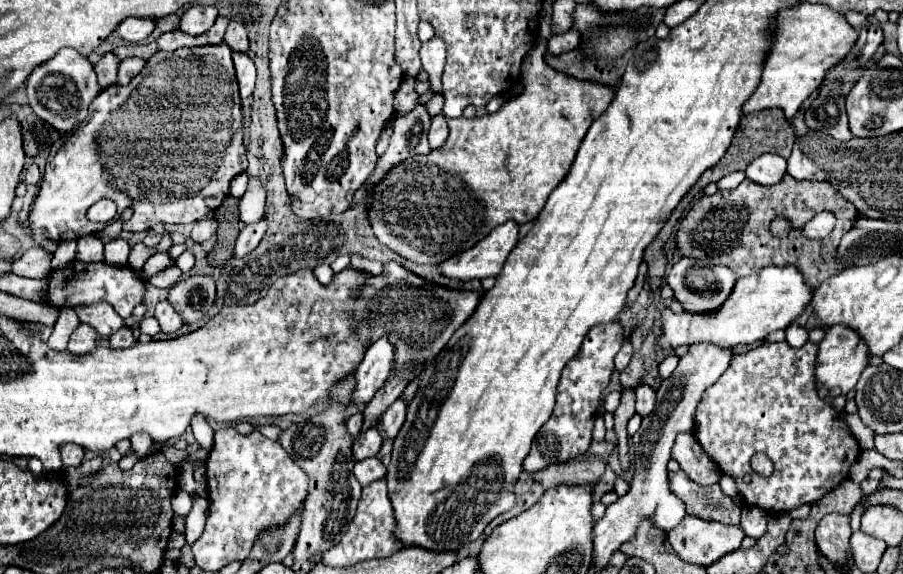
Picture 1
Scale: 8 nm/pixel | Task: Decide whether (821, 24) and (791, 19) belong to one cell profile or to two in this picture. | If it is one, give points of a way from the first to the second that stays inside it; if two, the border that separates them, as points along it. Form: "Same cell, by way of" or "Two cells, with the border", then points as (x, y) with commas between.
Same cell, by way of (793, 21)

